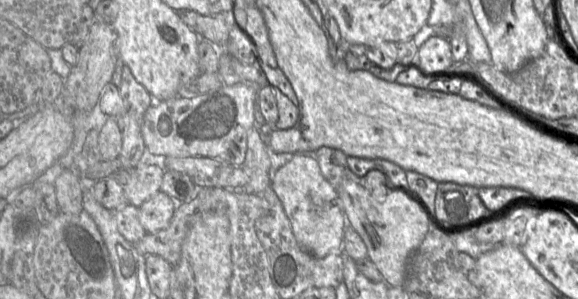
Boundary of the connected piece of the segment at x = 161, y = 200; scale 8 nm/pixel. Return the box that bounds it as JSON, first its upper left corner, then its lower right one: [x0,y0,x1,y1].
[139,191,178,233]

